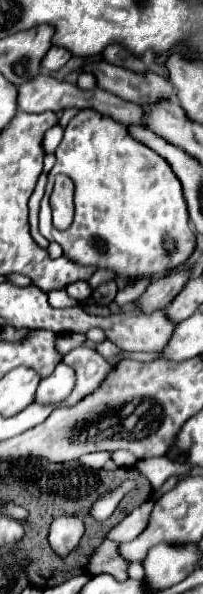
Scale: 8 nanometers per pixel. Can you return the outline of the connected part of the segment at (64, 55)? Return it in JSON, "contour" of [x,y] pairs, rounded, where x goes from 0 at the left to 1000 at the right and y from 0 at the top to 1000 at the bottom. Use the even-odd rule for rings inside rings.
{"contour":[[[256,77],[227,88],[227,98],[207,101],[207,114],[227,114],[236,121],[286,121],[335,101],[345,101],[345,88],[335,84],[286,81],[286,77]]]}

